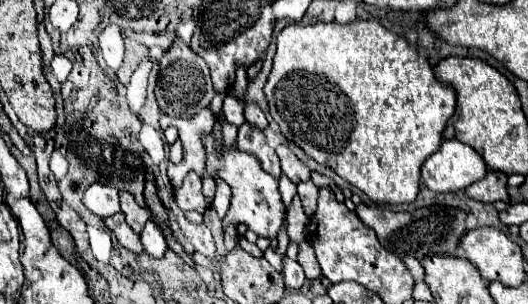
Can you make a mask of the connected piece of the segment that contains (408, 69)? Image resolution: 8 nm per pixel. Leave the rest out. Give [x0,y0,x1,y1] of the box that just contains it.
[265,21,455,203]

